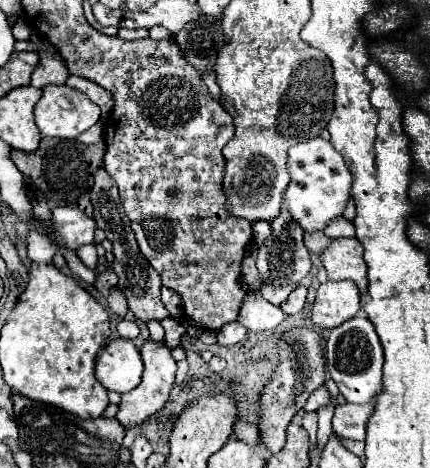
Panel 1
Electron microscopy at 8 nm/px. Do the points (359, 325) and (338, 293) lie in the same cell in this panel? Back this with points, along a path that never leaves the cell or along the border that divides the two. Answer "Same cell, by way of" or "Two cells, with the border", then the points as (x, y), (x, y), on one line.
Two cells, with the border (326, 332), (339, 327), (345, 321), (349, 321), (349, 319), (355, 317), (362, 310)

